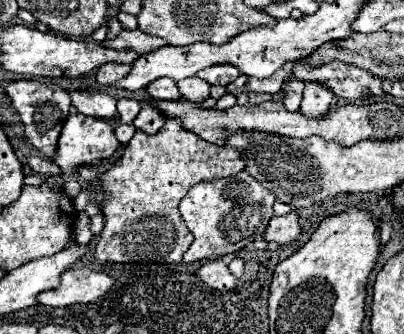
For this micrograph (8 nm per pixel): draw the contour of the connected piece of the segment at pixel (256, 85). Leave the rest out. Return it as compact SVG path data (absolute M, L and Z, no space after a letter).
M284 63L284 67L280 67L278 71L274 71L274 75L266 77L266 79L248 79L246 89L252 93L278 93L284 85L284 81L288 79L288 75L292 73L292 63Z

